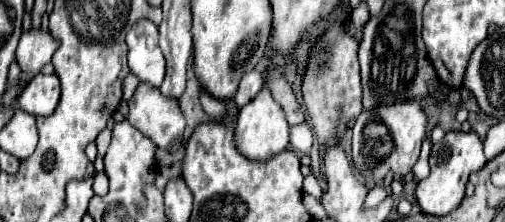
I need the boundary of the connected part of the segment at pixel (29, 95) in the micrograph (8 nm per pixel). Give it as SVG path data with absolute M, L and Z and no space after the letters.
M39 73L27 83L27 87L17 97L17 107L27 113L33 113L35 117L51 115L59 103L59 95L59 77L55 73Z

